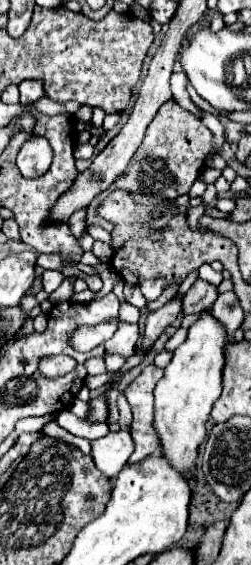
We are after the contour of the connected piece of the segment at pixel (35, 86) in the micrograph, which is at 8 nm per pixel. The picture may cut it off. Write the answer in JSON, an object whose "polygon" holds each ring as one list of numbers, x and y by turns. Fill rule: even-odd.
{"polygon":[[26,80,18,88,20,88,20,104,22,106,26,106,30,102,36,102,38,98,42,98,46,94,42,80]]}

